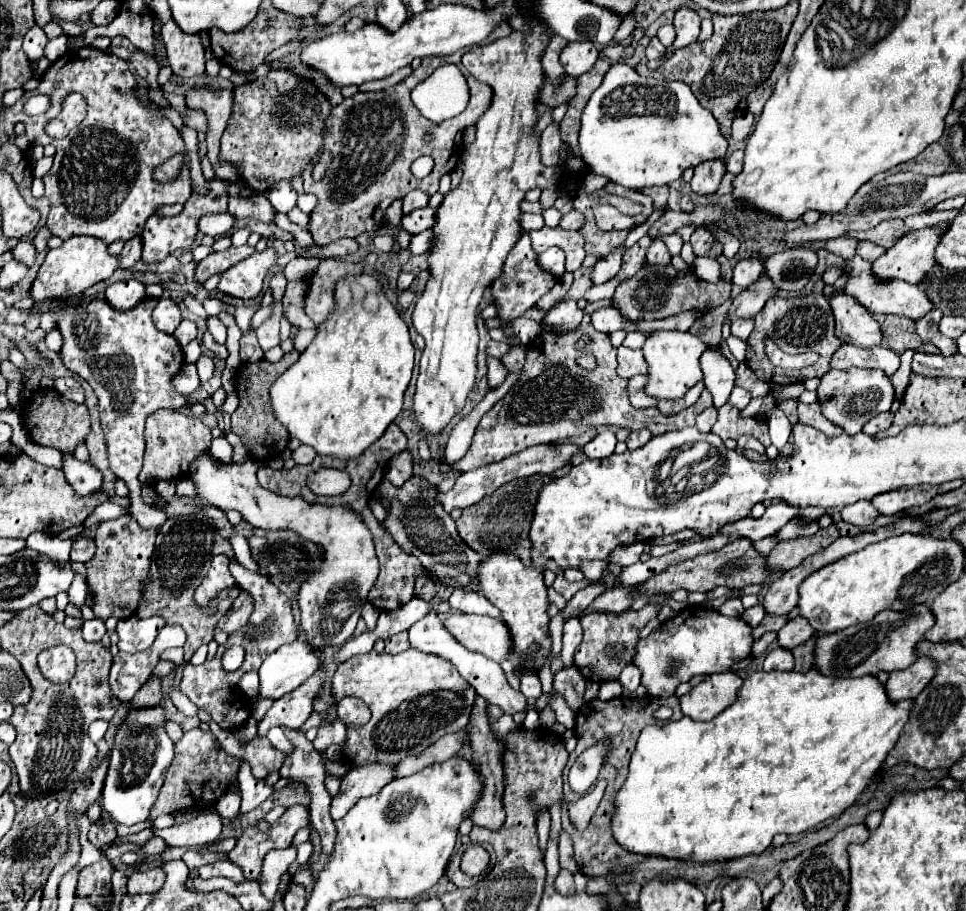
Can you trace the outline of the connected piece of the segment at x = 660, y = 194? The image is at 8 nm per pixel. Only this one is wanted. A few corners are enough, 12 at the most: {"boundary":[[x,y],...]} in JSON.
{"boundary":[[668,185],[643,191],[655,203],[655,211],[665,212],[669,197]]}

